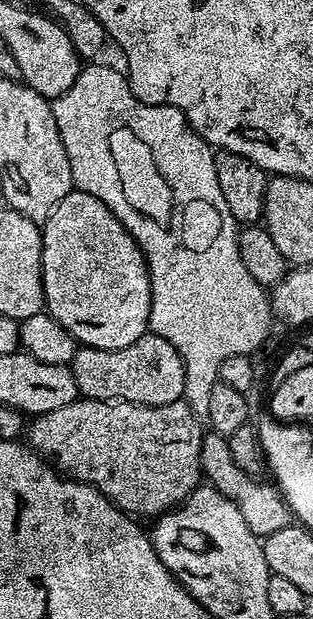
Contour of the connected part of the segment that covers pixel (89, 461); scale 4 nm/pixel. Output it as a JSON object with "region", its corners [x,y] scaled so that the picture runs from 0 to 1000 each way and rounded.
{"region":[[[252,641],[192,661],[166,661],[166,667],[105,672],[89,683],[89,703],[93,696],[93,721],[150,748],[201,769],[300,787],[419,835],[502,835],[559,824],[652,774],[639,751],[652,690],[591,648],[476,658],[444,651]]]}

